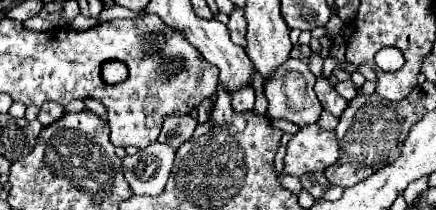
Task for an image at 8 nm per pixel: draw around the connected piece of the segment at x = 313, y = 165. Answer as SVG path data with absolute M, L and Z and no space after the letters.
M316 123L304 125L288 143L282 175L300 177L306 171L324 171L336 159L338 141L334 131L326 131Z

